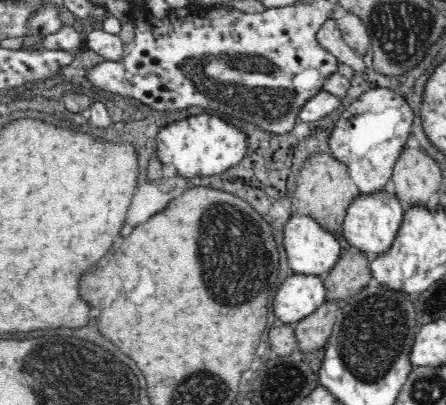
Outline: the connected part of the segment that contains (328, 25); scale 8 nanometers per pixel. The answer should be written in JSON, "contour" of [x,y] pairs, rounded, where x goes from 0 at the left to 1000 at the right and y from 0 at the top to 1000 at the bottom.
{"contour":[[[731,49],[709,84],[713,104],[722,119],[749,136],[767,160],[787,165],[796,178],[821,175],[821,158],[812,141],[803,138],[769,96],[769,84],[758,69],[753,52]]]}

